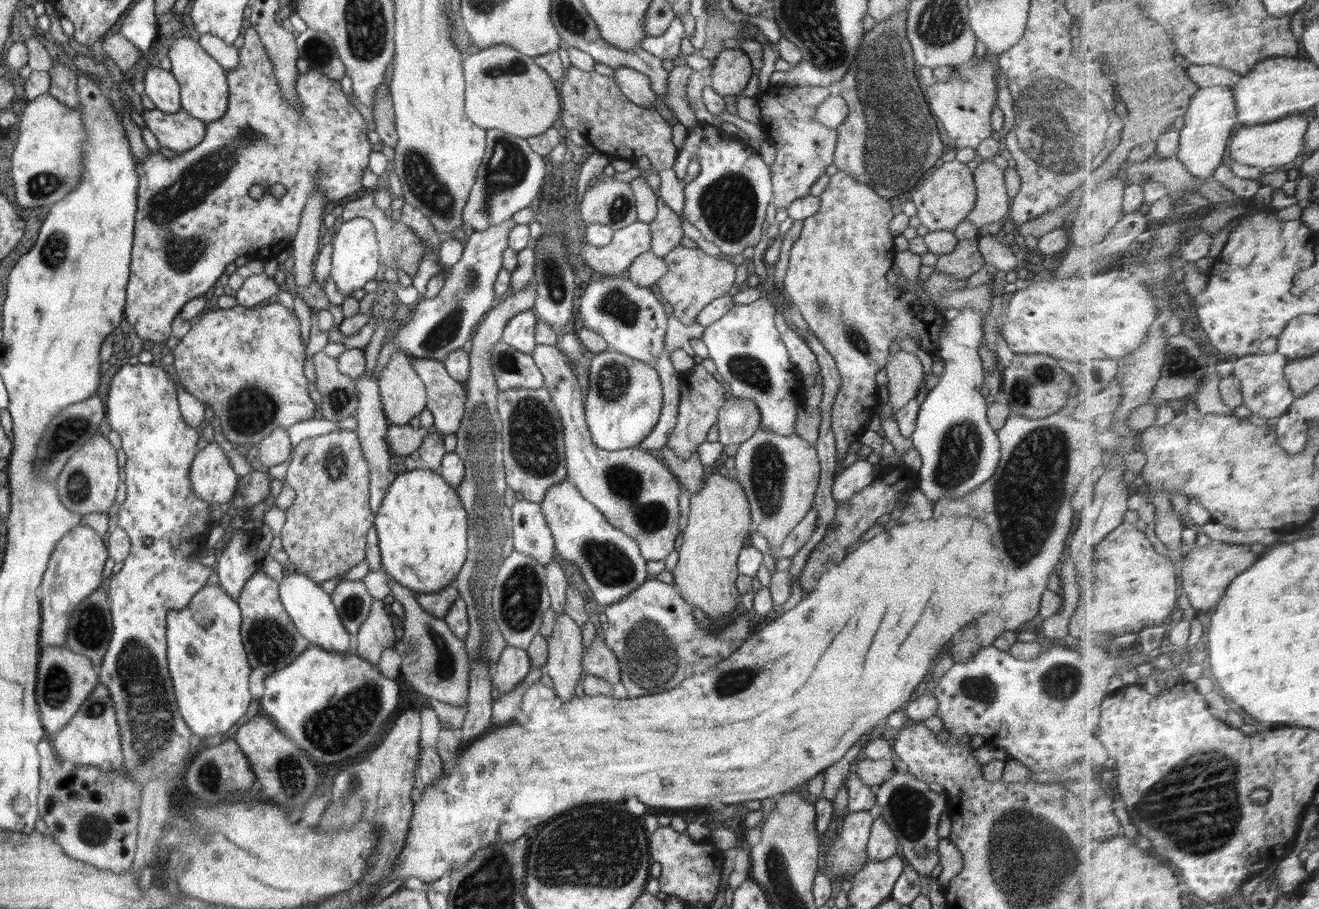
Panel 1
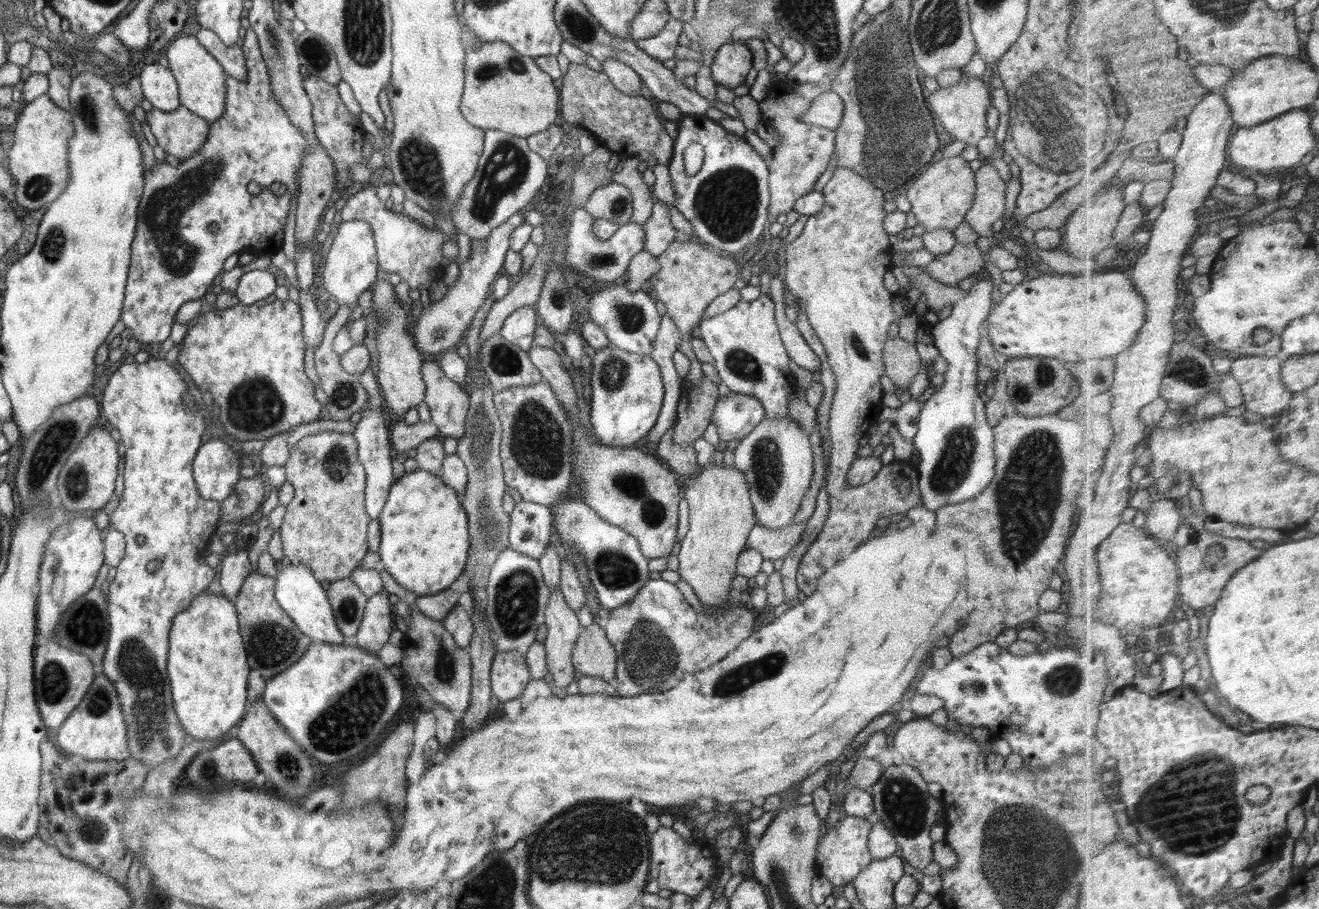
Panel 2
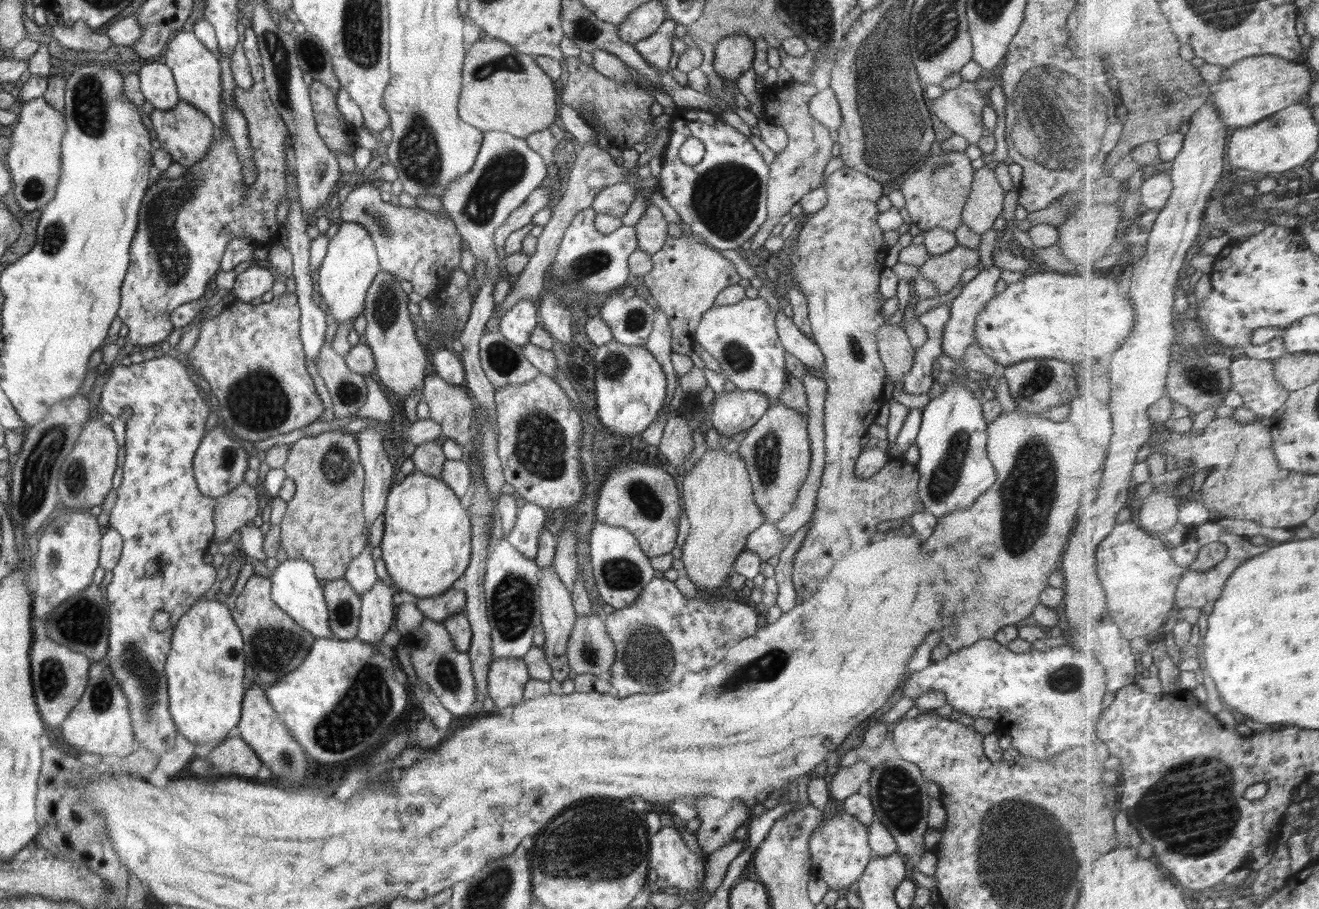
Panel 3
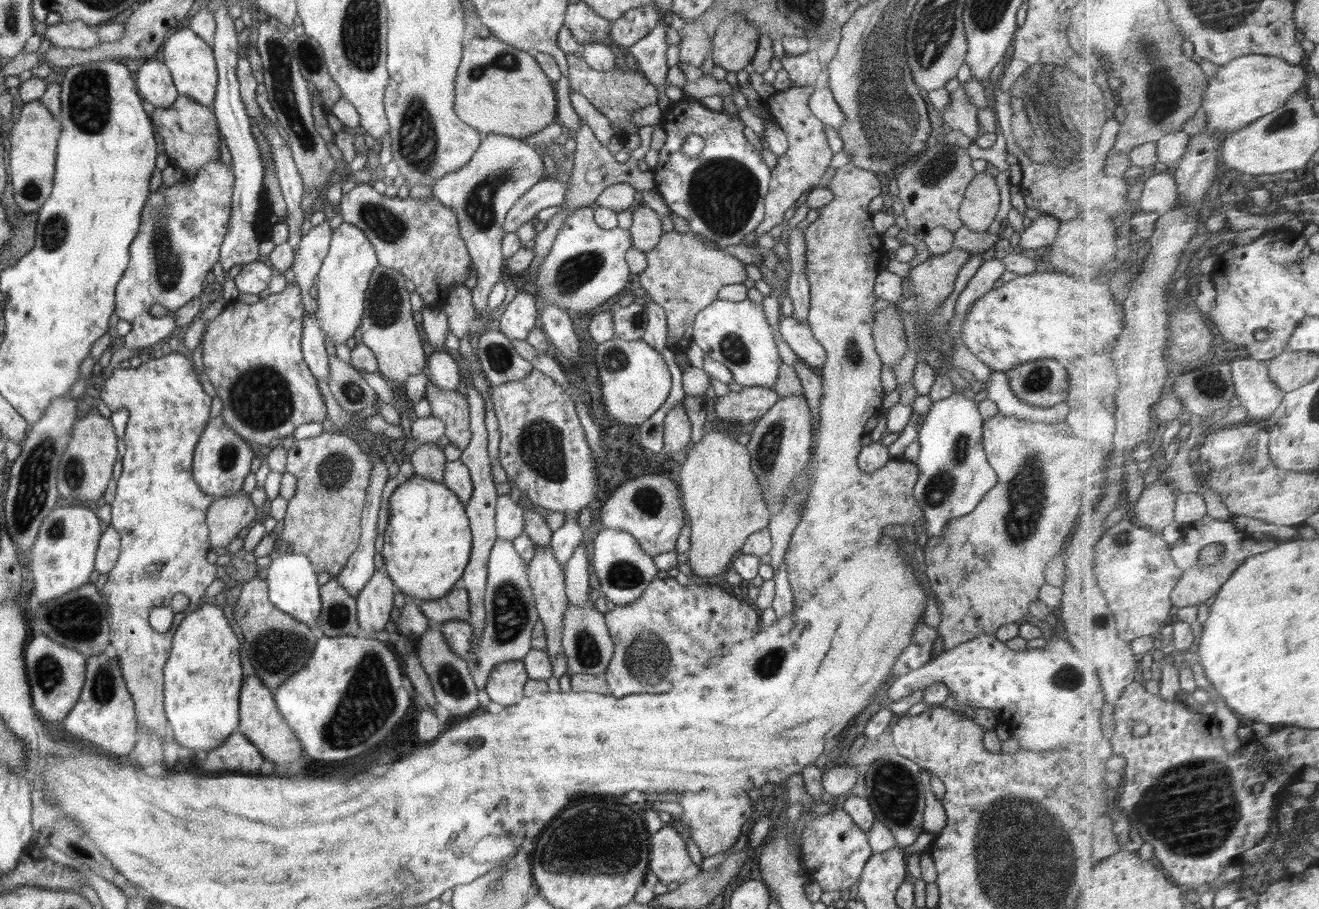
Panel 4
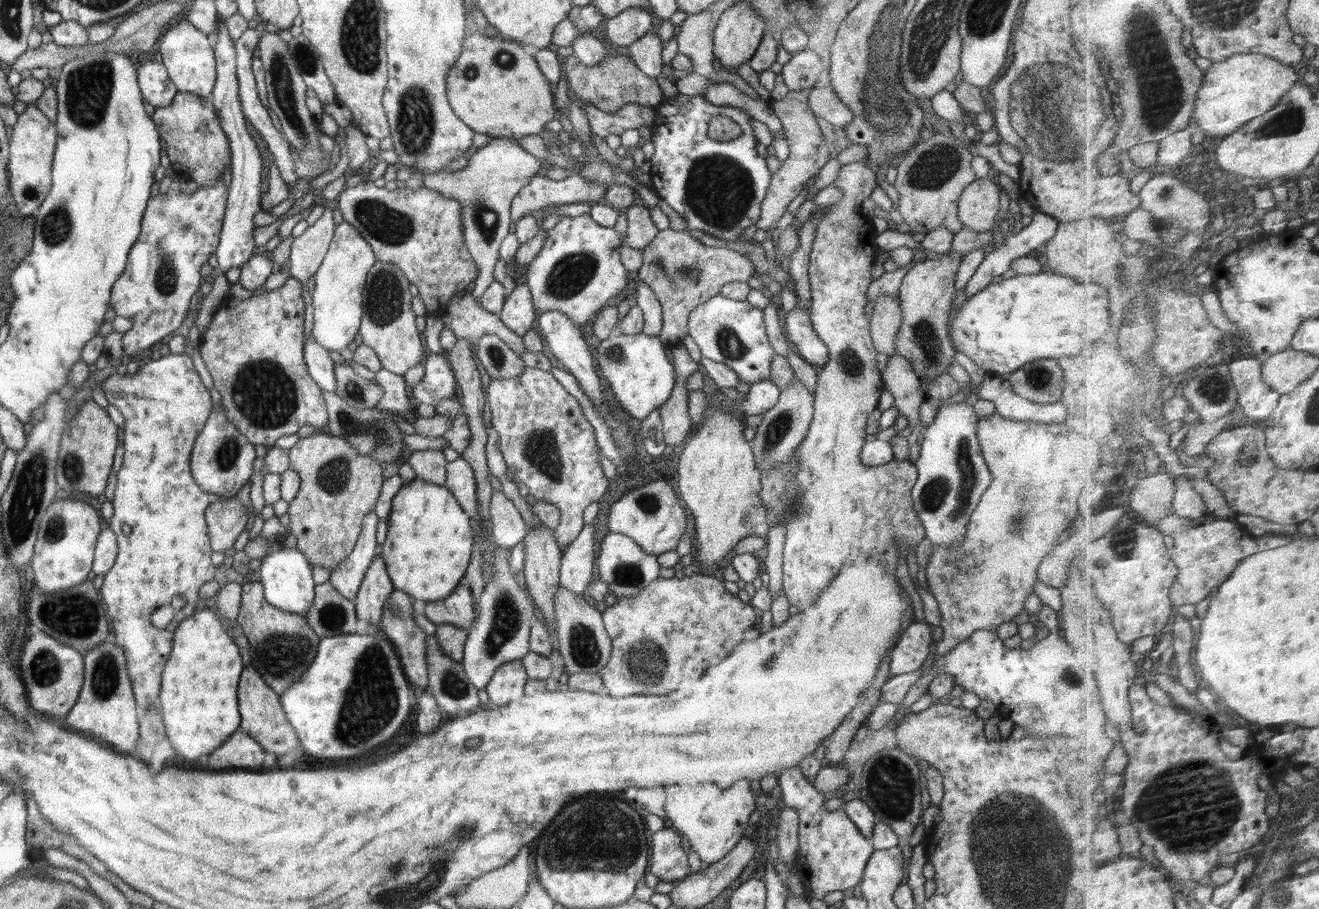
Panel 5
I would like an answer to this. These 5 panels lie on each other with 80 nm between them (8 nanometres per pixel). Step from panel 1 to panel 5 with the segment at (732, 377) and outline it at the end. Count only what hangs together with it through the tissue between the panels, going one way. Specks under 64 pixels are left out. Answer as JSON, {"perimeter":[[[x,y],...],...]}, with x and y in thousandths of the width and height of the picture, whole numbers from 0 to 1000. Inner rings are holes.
{"perimeter":[[[545,322],[525,341],[522,361],[532,393],[553,404],[562,420],[569,424],[585,416],[584,406],[588,387],[581,370],[578,340],[572,338],[566,331],[553,329]]]}

